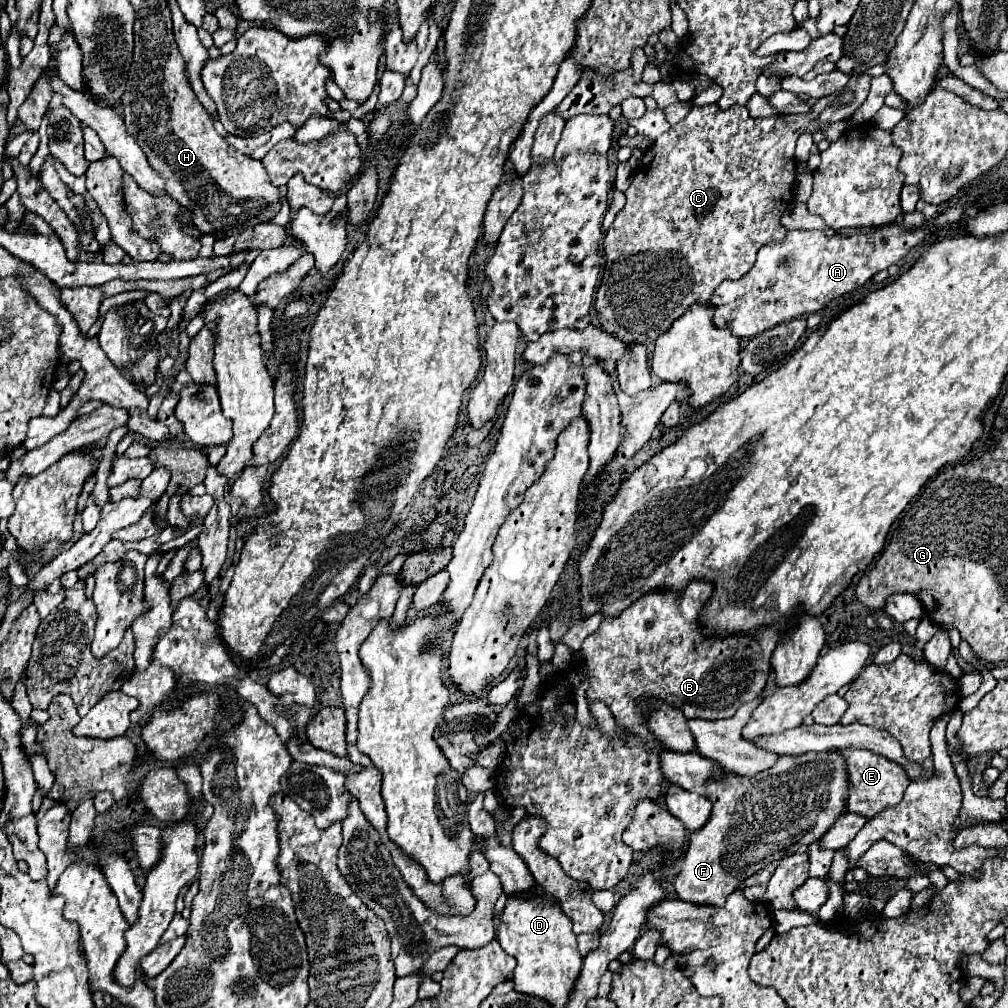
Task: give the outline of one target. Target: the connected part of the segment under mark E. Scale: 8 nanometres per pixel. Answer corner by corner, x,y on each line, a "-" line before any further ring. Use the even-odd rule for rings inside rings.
849,747
845,751
839,749
839,753
843,755
843,759
847,763
847,773
849,773
849,783
851,783
845,811
871,819
879,811
883,811
887,807
895,807
903,799
903,793
911,781
901,765
889,763
889,759
885,759
883,755
877,755
877,753
865,751
865,749
851,749

